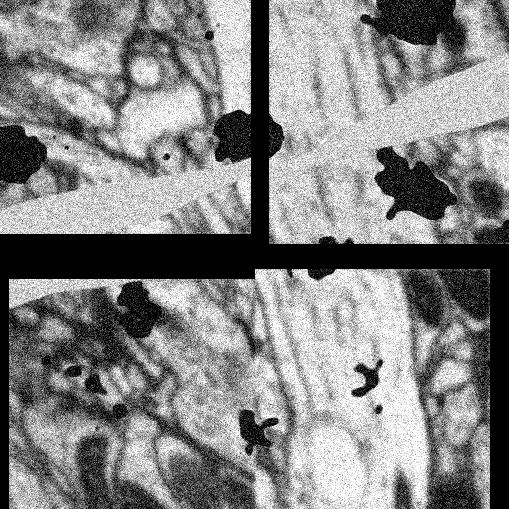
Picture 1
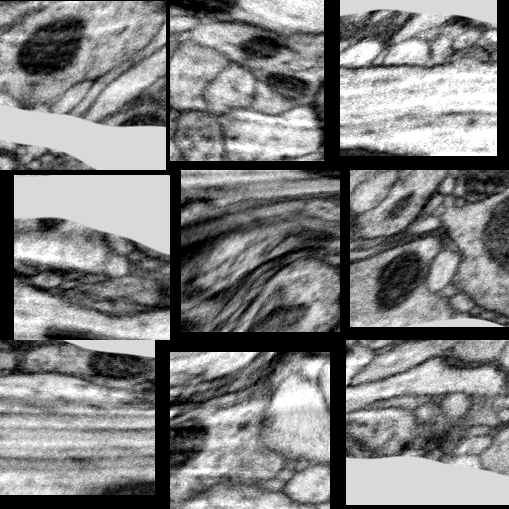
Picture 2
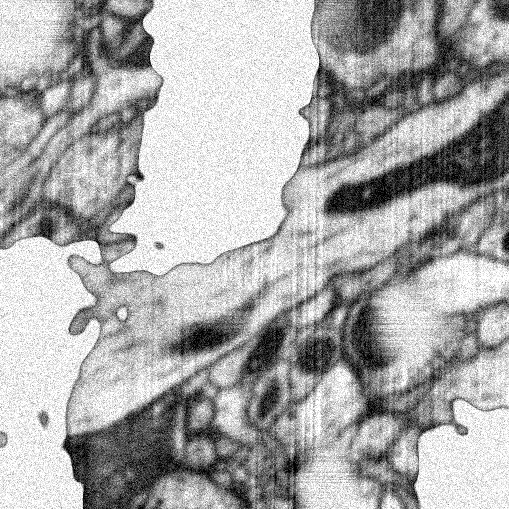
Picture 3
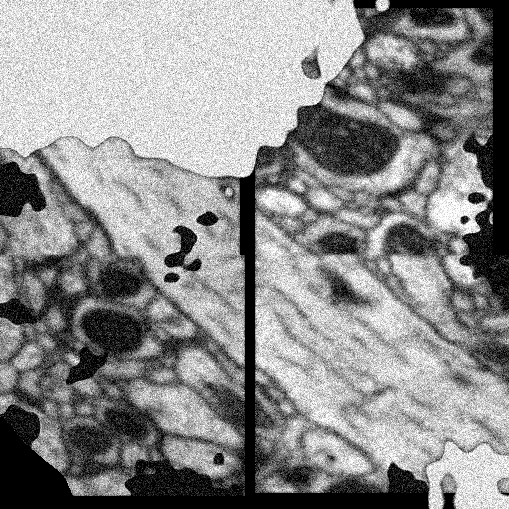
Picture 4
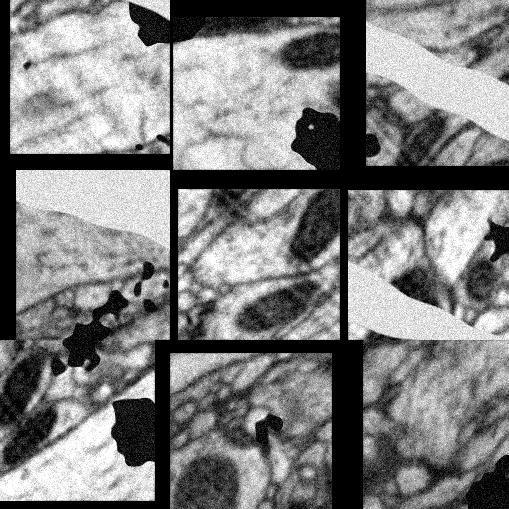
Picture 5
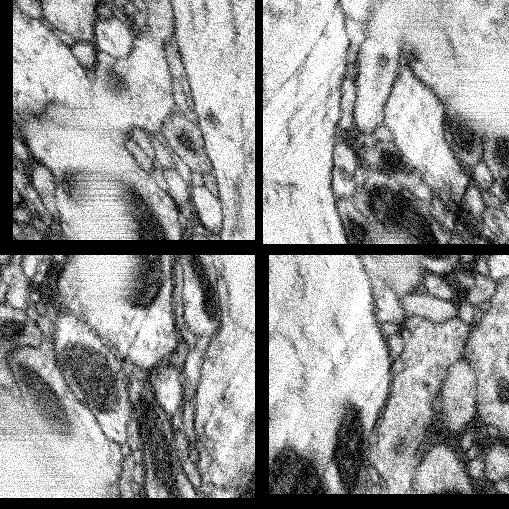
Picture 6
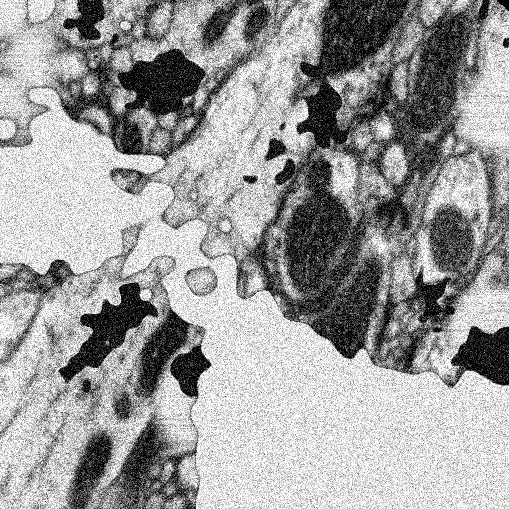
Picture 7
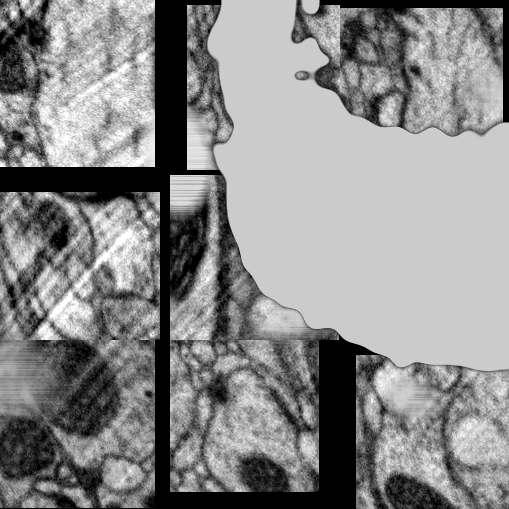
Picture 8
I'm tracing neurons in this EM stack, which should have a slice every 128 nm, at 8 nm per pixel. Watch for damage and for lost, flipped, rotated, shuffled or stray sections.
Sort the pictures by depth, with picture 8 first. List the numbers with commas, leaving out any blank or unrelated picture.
8, 2, 3, 5, 1, 6, 4, 7

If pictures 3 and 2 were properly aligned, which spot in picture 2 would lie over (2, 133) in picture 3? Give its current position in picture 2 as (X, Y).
(130, 23)

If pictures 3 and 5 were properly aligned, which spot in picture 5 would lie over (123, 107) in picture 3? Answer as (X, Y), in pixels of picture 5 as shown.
(480, 413)

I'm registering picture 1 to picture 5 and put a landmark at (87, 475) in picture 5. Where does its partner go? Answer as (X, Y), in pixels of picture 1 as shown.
(364, 338)

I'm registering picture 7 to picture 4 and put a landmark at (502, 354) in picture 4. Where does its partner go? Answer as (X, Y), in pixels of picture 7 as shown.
(123, 505)

